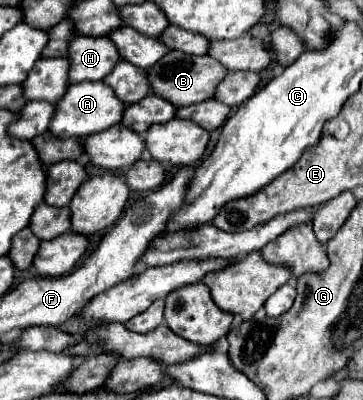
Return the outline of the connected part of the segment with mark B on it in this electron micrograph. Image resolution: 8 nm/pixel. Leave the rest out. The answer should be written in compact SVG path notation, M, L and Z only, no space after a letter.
M168 52L146 72L148 72L146 78L148 78L152 94L172 102L174 106L190 106L190 104L212 98L216 84L220 82L220 78L226 76L228 70L224 70L224 66L220 66L216 60L212 60L208 56L190 56L184 52Z

